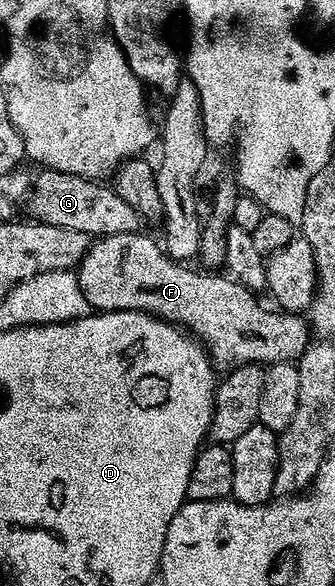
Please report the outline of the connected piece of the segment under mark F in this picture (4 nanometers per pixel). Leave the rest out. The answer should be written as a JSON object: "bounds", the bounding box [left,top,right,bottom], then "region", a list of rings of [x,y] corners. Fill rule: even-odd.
{"bounds":[75,232,310,370],"region":[[[146,232],[110,234],[89,243],[87,254],[75,269],[89,309],[146,312],[166,320],[195,336],[224,370],[242,364],[267,366],[299,361],[310,343],[310,324],[303,315],[283,310],[267,312],[260,305],[261,297],[251,288],[224,274],[195,272],[187,263],[172,259]]]}

